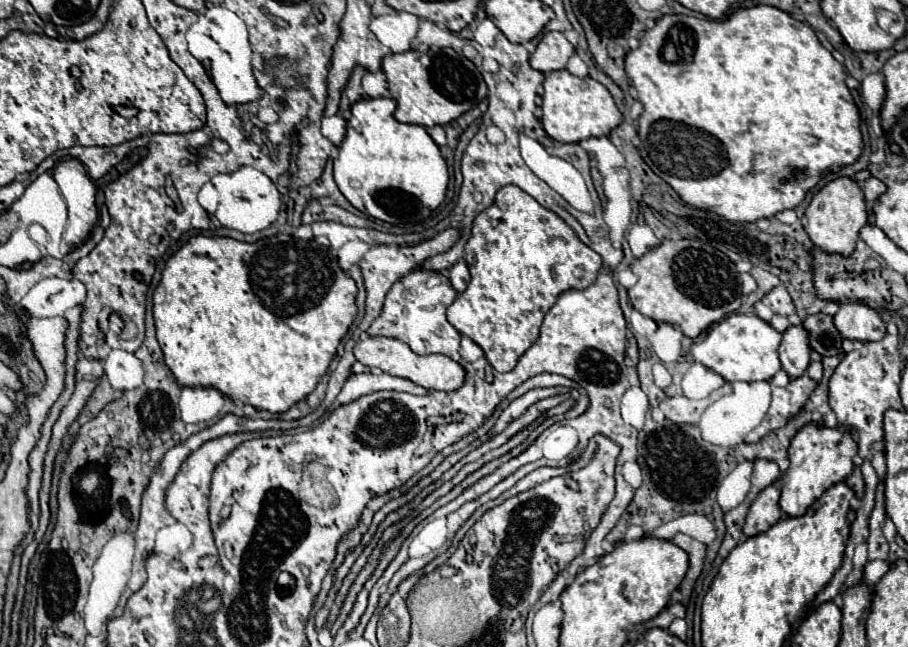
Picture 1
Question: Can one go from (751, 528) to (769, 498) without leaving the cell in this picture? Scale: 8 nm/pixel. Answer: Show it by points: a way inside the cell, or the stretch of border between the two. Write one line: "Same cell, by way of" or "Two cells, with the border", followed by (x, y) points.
Same cell, by way of (751, 526)

